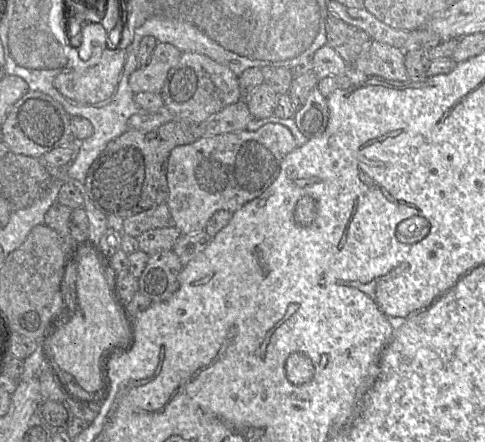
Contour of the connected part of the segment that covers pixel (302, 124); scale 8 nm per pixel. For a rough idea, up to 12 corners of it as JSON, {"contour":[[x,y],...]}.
{"contour":[[313,88],[294,113],[307,139],[322,135],[329,121],[327,98]]}

